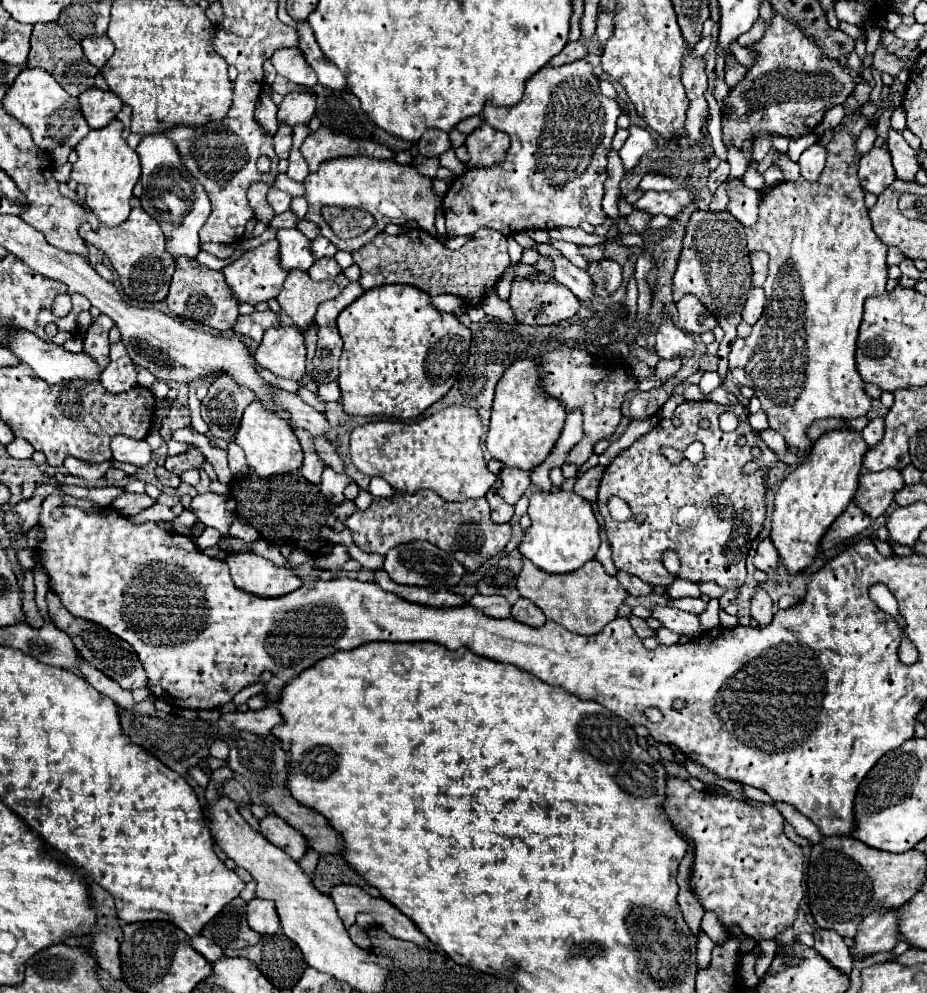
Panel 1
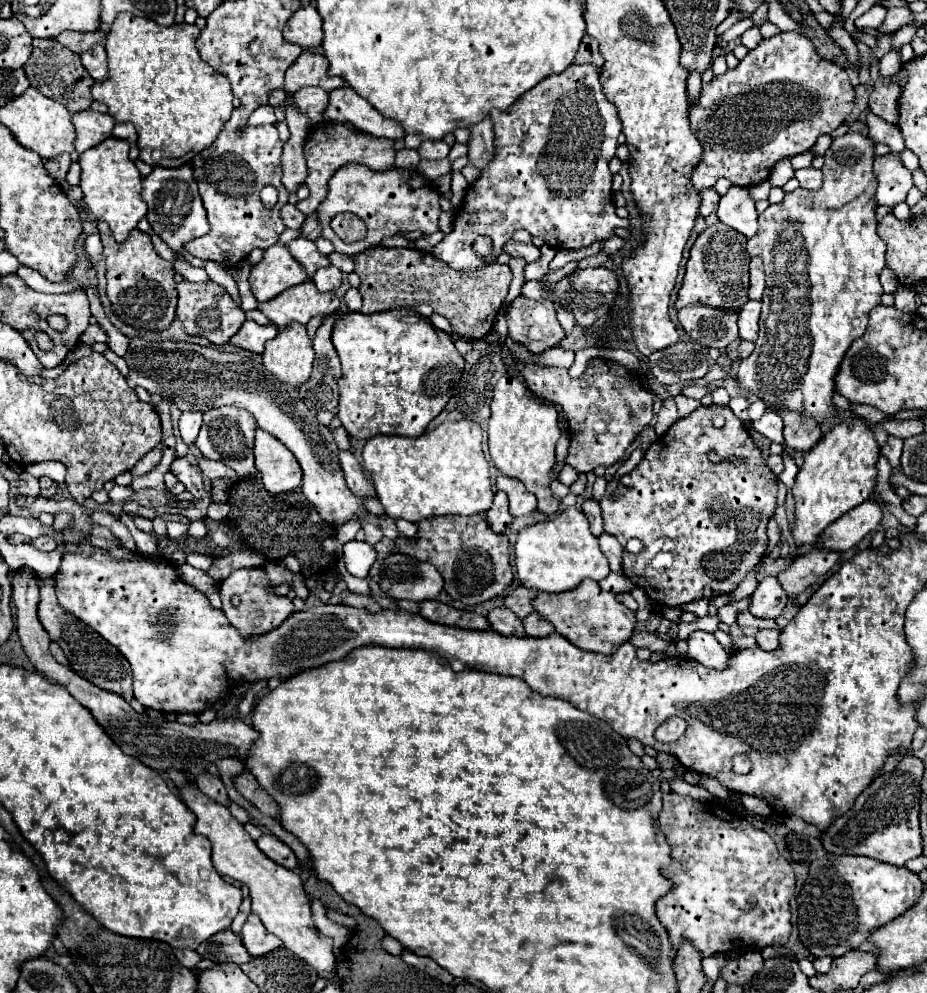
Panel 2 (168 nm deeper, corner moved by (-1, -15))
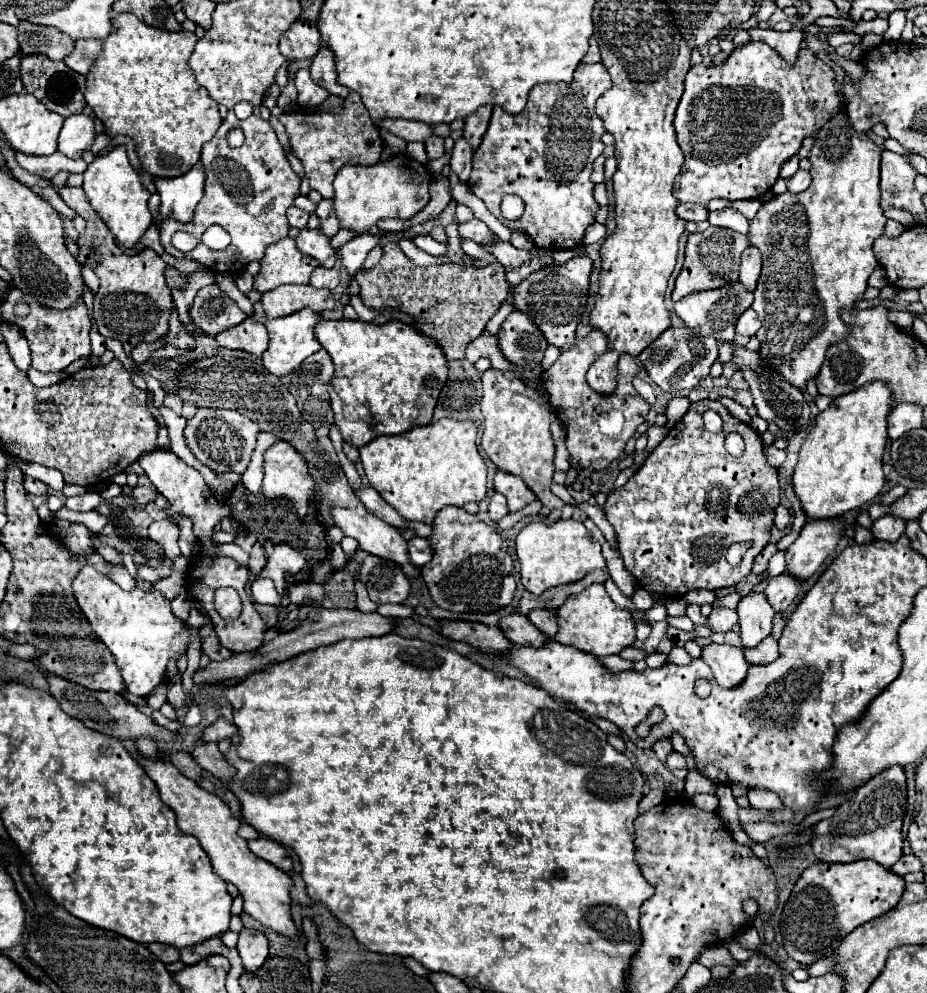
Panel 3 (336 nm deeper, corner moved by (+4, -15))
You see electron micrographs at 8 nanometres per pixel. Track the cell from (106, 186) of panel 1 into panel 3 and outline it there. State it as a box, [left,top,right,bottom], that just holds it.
[83,146,153,248]

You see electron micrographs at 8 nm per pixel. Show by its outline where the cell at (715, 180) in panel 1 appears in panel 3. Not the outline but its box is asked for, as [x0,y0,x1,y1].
[677,204,709,222]

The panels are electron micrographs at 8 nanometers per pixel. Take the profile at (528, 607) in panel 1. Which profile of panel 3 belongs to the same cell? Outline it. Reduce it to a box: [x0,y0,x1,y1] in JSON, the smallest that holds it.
[527,610,557,638]

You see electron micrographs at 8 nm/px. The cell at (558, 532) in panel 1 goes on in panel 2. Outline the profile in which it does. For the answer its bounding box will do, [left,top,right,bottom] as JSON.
[514,506,610,592]

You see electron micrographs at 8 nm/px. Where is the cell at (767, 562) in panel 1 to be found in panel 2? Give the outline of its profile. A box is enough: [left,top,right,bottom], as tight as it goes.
[748,576,788,620]

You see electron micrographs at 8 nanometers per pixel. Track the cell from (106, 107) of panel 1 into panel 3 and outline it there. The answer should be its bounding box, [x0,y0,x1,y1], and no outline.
[57,112,97,158]

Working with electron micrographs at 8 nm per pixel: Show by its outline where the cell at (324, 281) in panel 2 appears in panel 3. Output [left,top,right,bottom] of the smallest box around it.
[311,266,339,290]

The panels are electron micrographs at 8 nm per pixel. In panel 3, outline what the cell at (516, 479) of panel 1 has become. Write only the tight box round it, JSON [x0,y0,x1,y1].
[495,470,535,512]

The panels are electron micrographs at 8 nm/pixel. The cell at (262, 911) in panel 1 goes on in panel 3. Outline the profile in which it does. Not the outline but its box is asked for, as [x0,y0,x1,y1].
[237,928,269,972]

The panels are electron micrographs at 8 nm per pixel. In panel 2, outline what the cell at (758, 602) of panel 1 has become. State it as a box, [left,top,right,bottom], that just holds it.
[756,628,780,652]

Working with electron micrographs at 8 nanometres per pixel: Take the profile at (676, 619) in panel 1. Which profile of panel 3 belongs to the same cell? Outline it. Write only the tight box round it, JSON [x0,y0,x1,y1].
[699,644,747,688]

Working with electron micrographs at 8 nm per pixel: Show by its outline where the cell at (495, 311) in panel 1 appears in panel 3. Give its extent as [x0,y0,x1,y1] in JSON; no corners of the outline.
[543,330,649,470]

